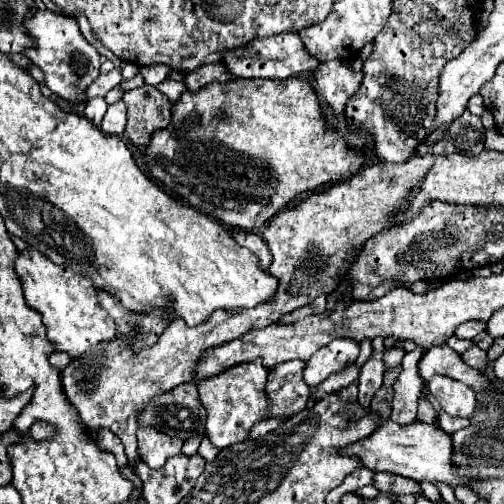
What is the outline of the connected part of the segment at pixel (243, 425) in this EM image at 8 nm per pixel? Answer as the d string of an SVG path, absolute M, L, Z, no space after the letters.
M247 362L247 364L237 364L229 368L227 372L207 378L205 382L197 384L199 400L207 410L205 434L217 448L243 442L249 430L253 428L253 424L265 418L265 410L267 410L265 382L267 382L267 370L263 368L263 364Z

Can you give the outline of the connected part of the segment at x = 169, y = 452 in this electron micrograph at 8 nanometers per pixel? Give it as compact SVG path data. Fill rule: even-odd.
M141 428L137 432L139 460L145 462L153 470L161 468L167 458L181 454L181 446L183 446L183 440L167 436L153 428Z

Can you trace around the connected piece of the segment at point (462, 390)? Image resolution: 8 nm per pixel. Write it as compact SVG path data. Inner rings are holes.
M433 376L427 386L431 394L437 398L441 410L447 412L449 416L469 418L477 410L475 392L463 382L457 382L447 376Z

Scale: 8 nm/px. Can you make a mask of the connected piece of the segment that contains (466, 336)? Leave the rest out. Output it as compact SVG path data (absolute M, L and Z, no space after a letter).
M473 320L473 322L465 322L463 326L459 326L455 330L455 336L457 338L463 338L463 340L473 340L477 334L481 334L483 330L487 328L485 322L479 322L479 320Z

